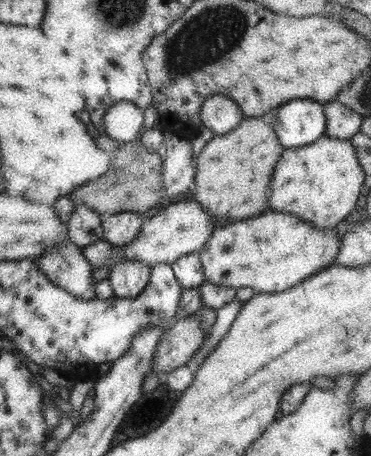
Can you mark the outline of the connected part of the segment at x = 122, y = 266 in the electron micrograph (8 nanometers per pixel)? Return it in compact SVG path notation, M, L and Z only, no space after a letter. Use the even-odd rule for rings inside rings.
M123 261L109 272L114 297L135 299L147 286L151 268L139 261Z

